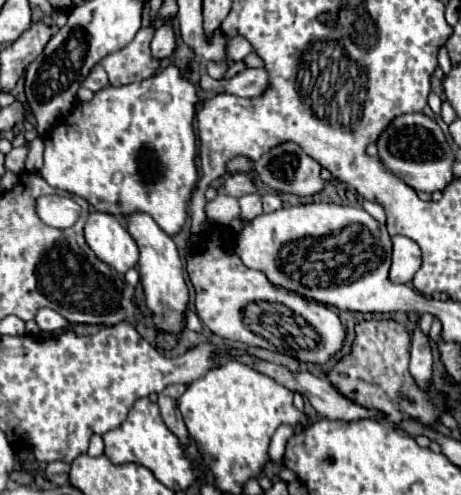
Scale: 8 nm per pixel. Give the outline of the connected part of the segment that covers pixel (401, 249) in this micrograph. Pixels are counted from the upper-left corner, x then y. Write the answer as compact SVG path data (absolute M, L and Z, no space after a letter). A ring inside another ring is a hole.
M393 236L393 264L389 278L399 284L409 284L415 272L421 268L421 250L419 246L405 236Z

